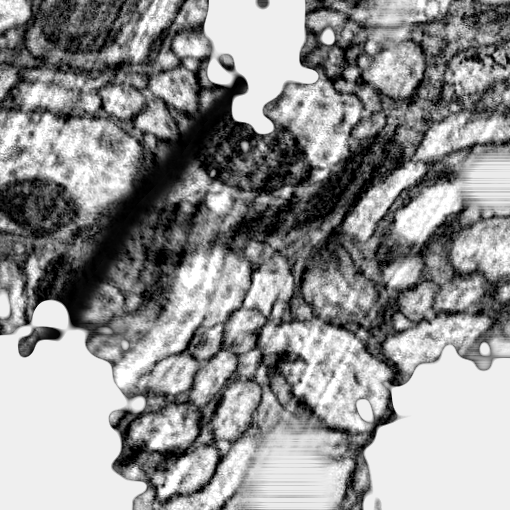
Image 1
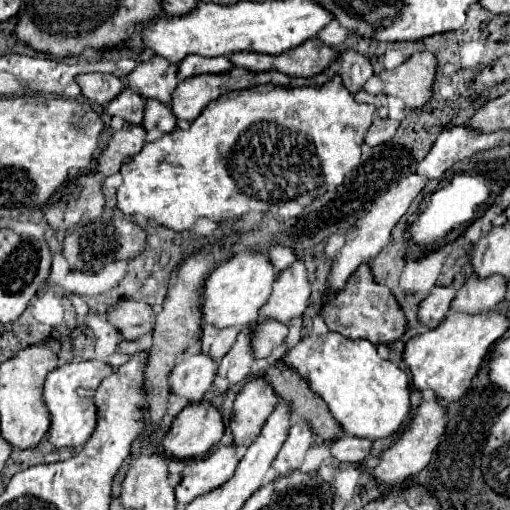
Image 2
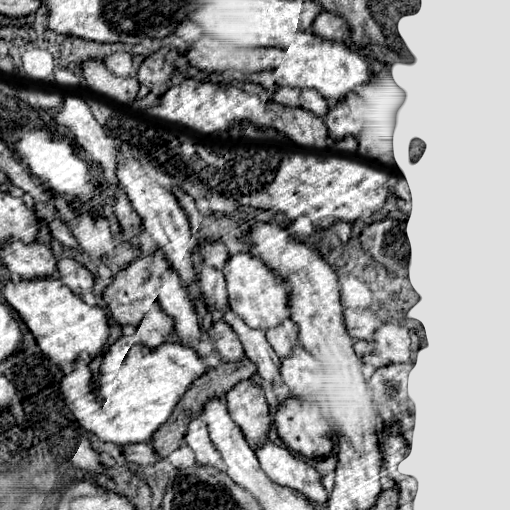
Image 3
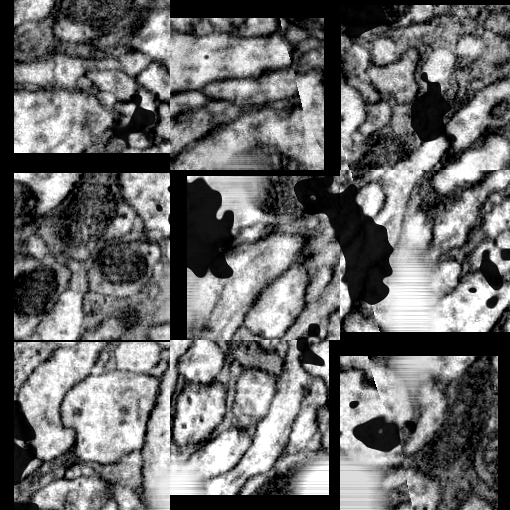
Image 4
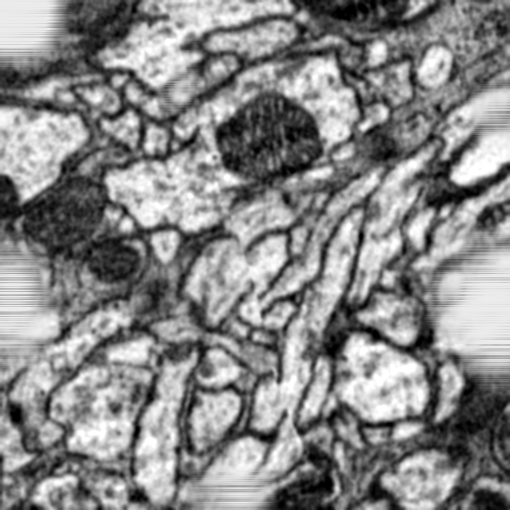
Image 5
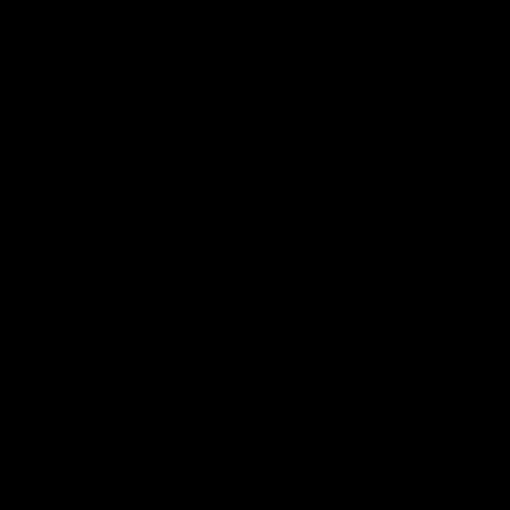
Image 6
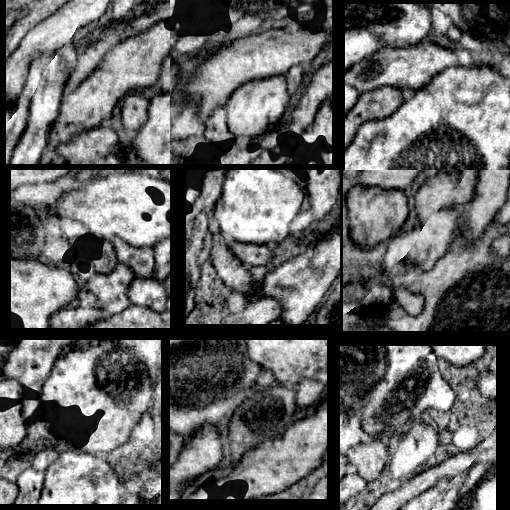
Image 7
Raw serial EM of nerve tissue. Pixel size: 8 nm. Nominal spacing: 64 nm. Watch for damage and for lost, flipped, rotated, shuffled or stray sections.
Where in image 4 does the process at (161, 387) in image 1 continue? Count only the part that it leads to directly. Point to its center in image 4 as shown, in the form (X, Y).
(206, 359)

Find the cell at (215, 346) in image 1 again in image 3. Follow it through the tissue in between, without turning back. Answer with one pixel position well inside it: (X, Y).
(283, 337)

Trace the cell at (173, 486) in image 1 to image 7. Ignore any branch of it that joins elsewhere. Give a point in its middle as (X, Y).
(427, 238)

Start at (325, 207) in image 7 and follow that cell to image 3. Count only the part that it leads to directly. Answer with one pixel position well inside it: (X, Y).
(75, 384)

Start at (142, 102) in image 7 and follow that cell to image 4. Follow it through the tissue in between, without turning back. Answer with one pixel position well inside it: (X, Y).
(444, 280)

